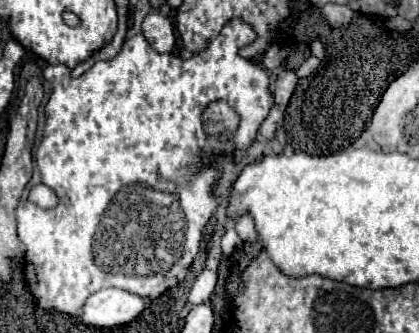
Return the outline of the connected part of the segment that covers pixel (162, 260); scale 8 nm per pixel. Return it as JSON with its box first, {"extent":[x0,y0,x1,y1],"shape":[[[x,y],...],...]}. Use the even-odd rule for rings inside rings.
{"extent":[17,18,273,315],"shape":[[[235,18],[223,27],[223,31],[215,39],[211,39],[207,43],[207,47],[203,51],[195,53],[187,61],[181,59],[179,55],[173,55],[173,53],[171,55],[161,55],[147,43],[147,39],[143,35],[133,35],[131,39],[127,39],[123,43],[121,51],[113,59],[97,61],[89,71],[85,71],[77,79],[73,79],[71,69],[67,69],[61,63],[47,65],[43,69],[43,77],[47,77],[47,81],[53,83],[53,95],[51,95],[51,99],[45,107],[47,125],[45,125],[43,143],[37,149],[37,165],[39,165],[43,183],[53,187],[59,203],[53,209],[39,209],[31,201],[21,201],[19,207],[17,207],[17,237],[25,243],[25,249],[27,249],[27,253],[25,253],[25,277],[27,277],[27,283],[31,287],[31,293],[37,297],[37,301],[43,309],[55,309],[55,311],[63,311],[63,313],[69,313],[69,315],[77,315],[77,311],[81,309],[85,299],[91,293],[95,293],[99,289],[105,289],[105,287],[117,287],[117,289],[129,291],[129,293],[139,295],[139,297],[155,299],[165,289],[175,287],[177,283],[183,281],[185,273],[189,271],[189,265],[193,263],[195,255],[199,253],[199,241],[203,237],[203,227],[221,203],[221,197],[211,193],[211,189],[215,187],[221,173],[213,167],[213,163],[201,165],[201,153],[229,153],[233,157],[233,161],[239,163],[245,157],[247,147],[253,143],[253,139],[259,131],[259,125],[263,123],[263,119],[269,115],[269,109],[273,107],[273,93],[269,89],[271,87],[269,73],[261,65],[257,65],[255,61],[247,61],[247,59],[239,57],[239,53],[237,53],[239,47],[253,42],[256,37],[257,35],[250,25]],[[219,99],[231,103],[233,109],[241,115],[241,125],[239,125],[239,131],[237,131],[237,137],[233,139],[233,143],[231,141],[229,143],[219,143],[213,137],[205,135],[203,127],[199,127],[201,125],[199,117],[201,117],[201,111],[205,109],[205,105],[211,103],[211,101],[219,101]]]}

